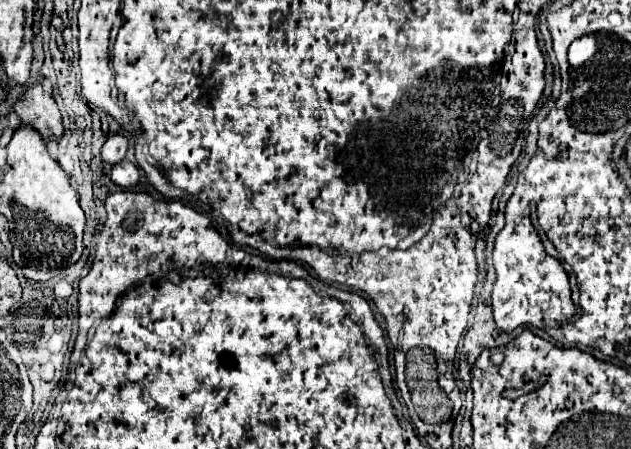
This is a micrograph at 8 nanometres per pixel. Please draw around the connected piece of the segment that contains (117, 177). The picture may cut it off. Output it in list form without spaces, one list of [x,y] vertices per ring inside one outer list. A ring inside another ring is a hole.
[[[122,160],[122,162],[114,164],[114,168],[112,168],[112,182],[122,186],[122,188],[136,186],[138,178],[140,178],[138,168],[134,164],[130,164],[128,160]]]

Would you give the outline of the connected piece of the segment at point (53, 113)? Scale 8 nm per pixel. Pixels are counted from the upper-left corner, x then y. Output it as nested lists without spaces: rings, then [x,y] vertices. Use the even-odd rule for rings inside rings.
[[[32,86],[20,102],[14,104],[14,112],[22,118],[22,124],[32,126],[36,132],[42,134],[44,140],[62,138],[64,124],[62,114],[52,96],[46,96],[42,86]]]

